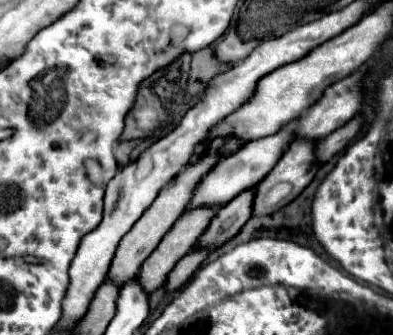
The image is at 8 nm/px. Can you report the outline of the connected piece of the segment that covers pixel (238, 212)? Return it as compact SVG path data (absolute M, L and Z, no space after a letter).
M256 186L246 192L240 192L234 200L230 200L216 212L214 220L210 222L210 228L204 232L202 240L198 240L196 248L220 248L224 242L228 242L242 230L242 226L252 216L254 188Z

